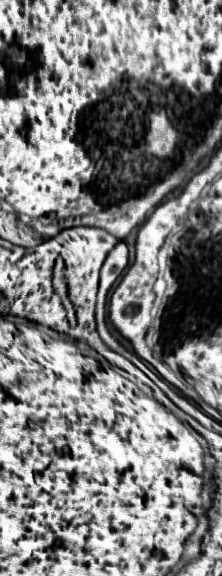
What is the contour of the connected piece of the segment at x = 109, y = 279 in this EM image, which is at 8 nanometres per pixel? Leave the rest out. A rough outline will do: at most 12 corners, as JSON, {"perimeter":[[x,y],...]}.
{"perimeter":[[120,241],[100,269],[96,325],[100,339],[116,353],[126,349],[110,335],[107,295],[128,265],[128,247]]}

